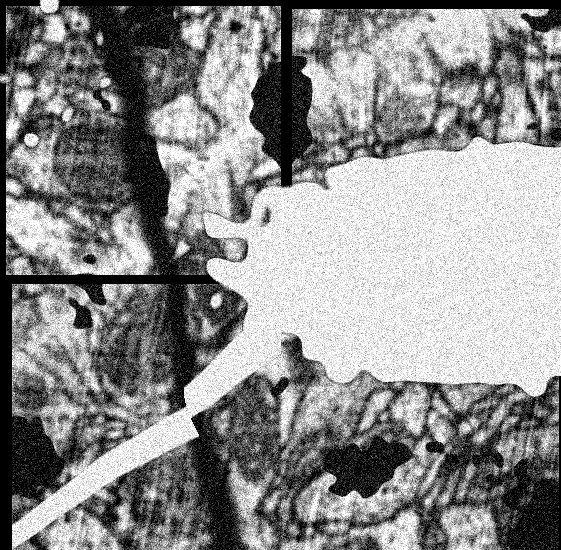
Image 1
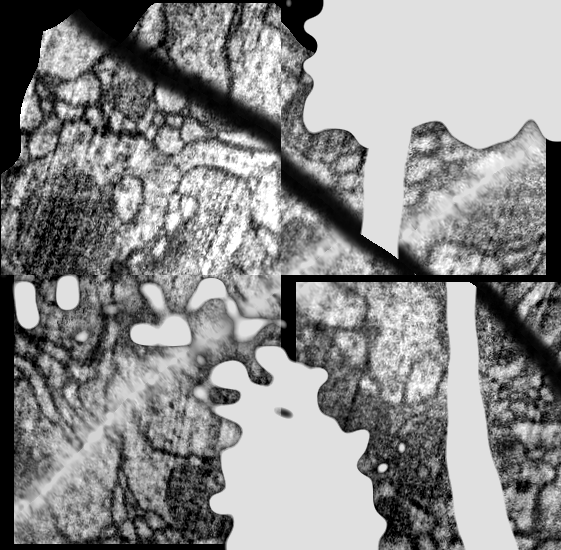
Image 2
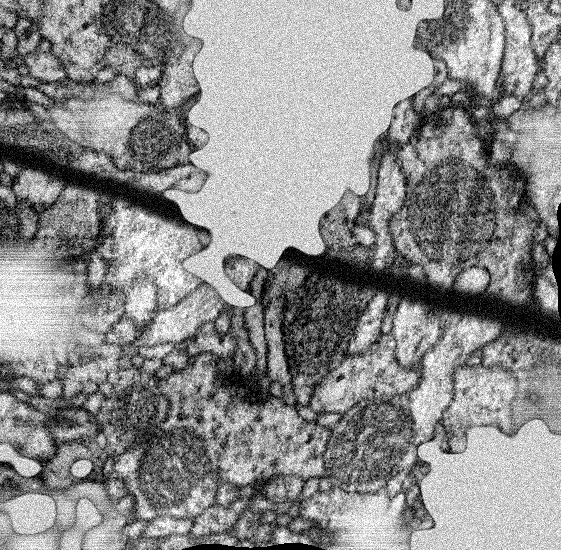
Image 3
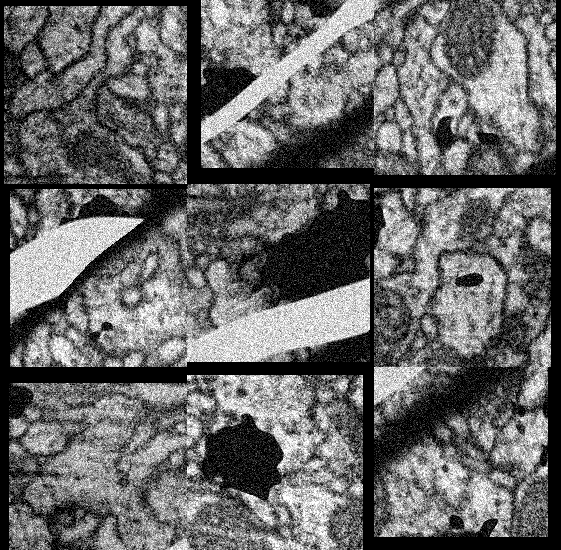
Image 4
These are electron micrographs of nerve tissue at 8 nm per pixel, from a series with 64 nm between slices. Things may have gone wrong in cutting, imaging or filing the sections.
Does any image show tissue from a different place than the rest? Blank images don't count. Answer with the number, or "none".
none

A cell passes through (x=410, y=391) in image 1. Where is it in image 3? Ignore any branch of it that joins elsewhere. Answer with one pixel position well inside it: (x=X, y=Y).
(x=415, y=333)

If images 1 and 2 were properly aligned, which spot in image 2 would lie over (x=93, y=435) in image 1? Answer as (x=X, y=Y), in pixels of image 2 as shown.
(x=539, y=407)

